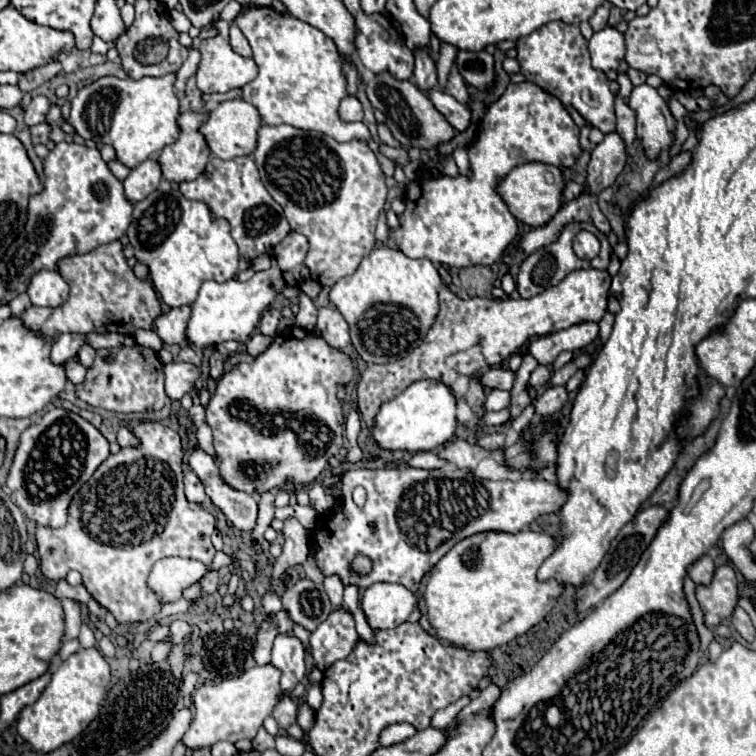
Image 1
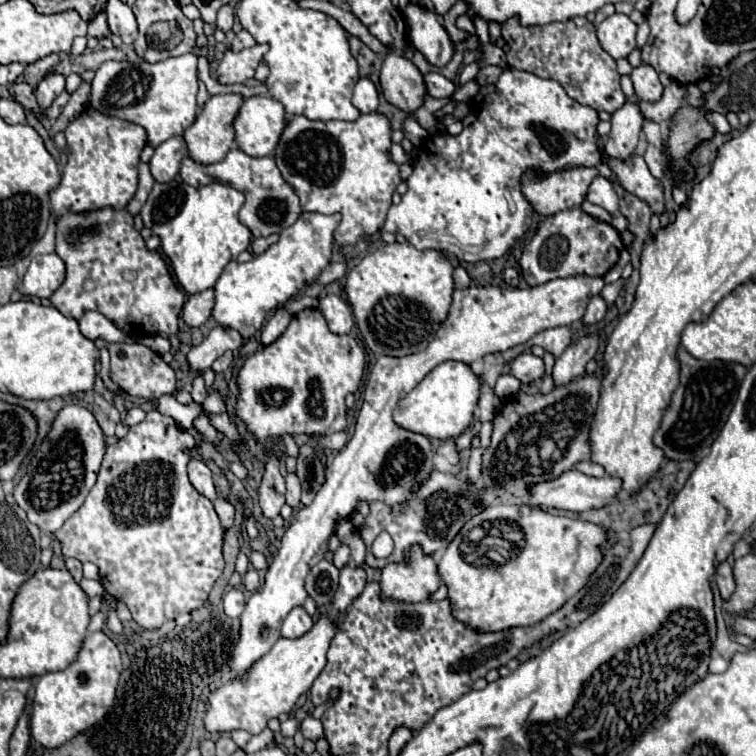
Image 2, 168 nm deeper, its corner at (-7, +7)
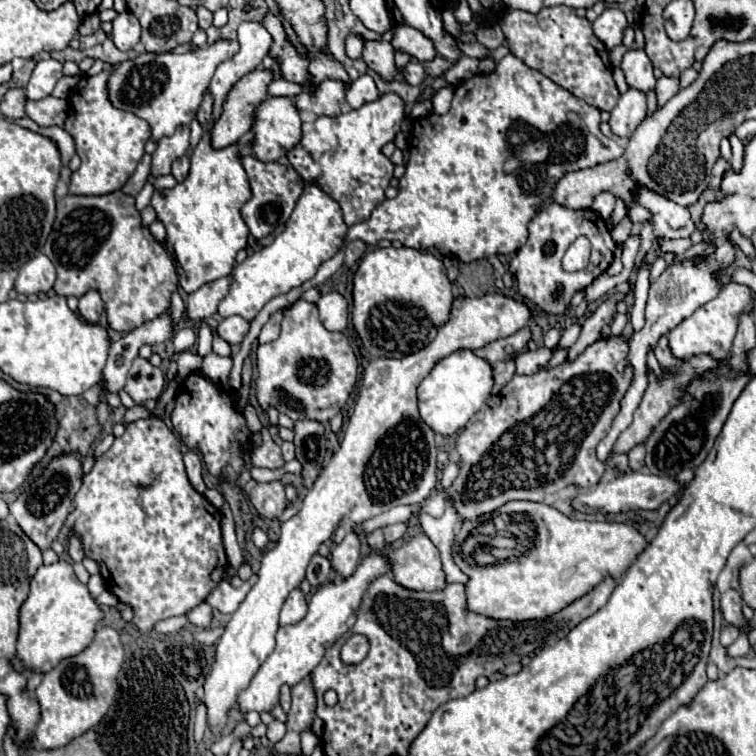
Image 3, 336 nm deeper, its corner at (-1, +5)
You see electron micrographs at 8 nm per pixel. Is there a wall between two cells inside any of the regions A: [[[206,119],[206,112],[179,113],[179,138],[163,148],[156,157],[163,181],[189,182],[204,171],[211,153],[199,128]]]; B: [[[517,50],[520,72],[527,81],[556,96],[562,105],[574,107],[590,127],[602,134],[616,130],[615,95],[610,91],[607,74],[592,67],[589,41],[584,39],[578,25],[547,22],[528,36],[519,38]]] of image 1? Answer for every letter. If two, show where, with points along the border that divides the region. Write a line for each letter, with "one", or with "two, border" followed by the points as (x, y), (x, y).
A: one
B: one

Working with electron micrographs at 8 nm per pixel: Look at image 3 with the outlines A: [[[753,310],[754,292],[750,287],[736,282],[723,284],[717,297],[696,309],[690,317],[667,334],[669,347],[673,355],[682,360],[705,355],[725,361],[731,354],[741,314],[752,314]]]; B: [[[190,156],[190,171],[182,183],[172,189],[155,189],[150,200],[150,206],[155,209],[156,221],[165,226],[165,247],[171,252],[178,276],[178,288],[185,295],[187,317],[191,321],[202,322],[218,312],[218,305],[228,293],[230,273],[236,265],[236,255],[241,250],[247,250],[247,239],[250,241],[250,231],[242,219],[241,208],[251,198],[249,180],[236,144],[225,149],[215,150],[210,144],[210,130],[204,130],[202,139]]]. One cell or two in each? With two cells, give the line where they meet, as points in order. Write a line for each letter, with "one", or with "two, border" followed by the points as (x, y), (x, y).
A: one
B: two, border (229, 276), (221, 276), (206, 282), (185, 295)

